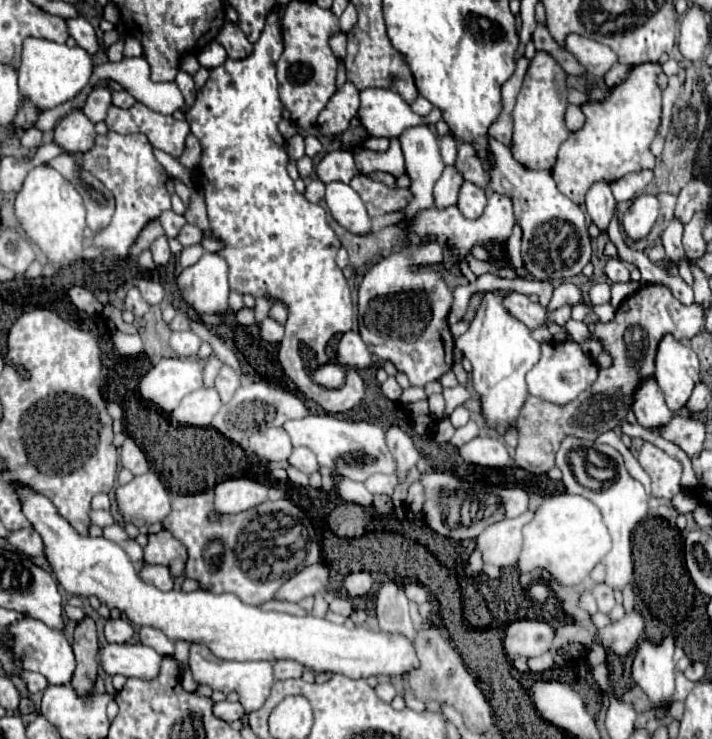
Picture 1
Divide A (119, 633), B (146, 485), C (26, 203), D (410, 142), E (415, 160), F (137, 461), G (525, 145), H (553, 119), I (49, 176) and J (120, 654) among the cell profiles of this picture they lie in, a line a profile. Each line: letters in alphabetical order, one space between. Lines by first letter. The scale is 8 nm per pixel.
A
B
C I
D E
F
G H
J

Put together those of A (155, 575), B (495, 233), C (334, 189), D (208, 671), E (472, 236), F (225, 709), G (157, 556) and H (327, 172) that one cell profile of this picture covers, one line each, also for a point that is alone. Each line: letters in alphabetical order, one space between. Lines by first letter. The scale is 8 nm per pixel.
A
B E
C
D
F
G
H

